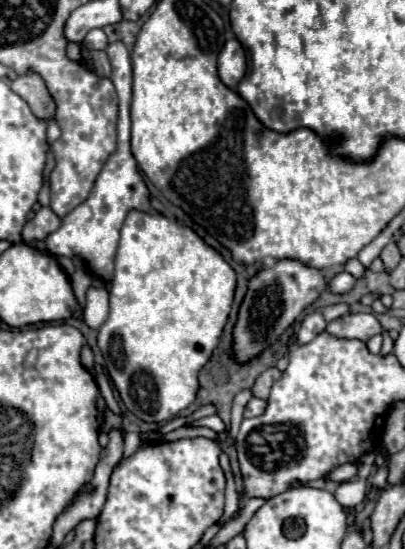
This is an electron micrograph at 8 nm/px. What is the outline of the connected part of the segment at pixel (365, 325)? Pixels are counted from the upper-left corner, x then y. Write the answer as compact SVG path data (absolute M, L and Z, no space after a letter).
M351 313L351 315L339 317L331 323L327 323L325 331L333 337L339 337L339 339L367 341L373 335L379 335L383 331L383 327L375 319L373 313Z

